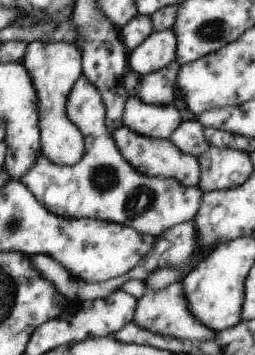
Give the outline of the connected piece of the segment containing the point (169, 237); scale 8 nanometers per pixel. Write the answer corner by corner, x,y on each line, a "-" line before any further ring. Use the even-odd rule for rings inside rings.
186,222
186,224
172,226
170,230
166,230
164,234
160,234
160,236
156,238
152,250
148,252
148,256
146,256
138,266
134,266
128,274
118,276
118,278
112,278
112,280
106,280
106,282
102,282
102,284
88,284
88,282
84,282
84,280
80,280
80,278
72,278
72,276
64,270
64,266
62,266
60,262
56,262
54,258
50,258
50,256
32,256
32,262
34,262
34,268
36,268
38,272
42,272
42,276
44,276
48,282
52,282
54,288
58,288
58,292
60,292
62,296
66,296
70,304
74,304
74,302
92,302
92,300
102,300
102,298
106,298
108,294
114,294
116,290
120,290
120,286
122,286
126,280
142,280
142,282
144,282
146,276
148,276
150,272
158,270
158,268
166,268
166,266
178,268
178,270
182,270
182,268
186,268
186,270
196,268
196,266
210,254
210,250
212,250
212,248
200,248
198,242
200,242
200,240
198,240
198,230
196,230
194,222

